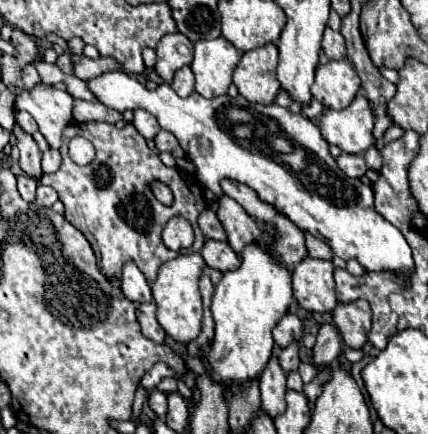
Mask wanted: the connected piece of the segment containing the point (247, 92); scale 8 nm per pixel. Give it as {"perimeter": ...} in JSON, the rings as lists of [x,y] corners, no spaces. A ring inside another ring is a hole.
{"perimeter":[[[274,43],[246,51],[234,69],[234,85],[250,103],[270,105],[282,89],[276,77],[276,67],[278,47]]]}

